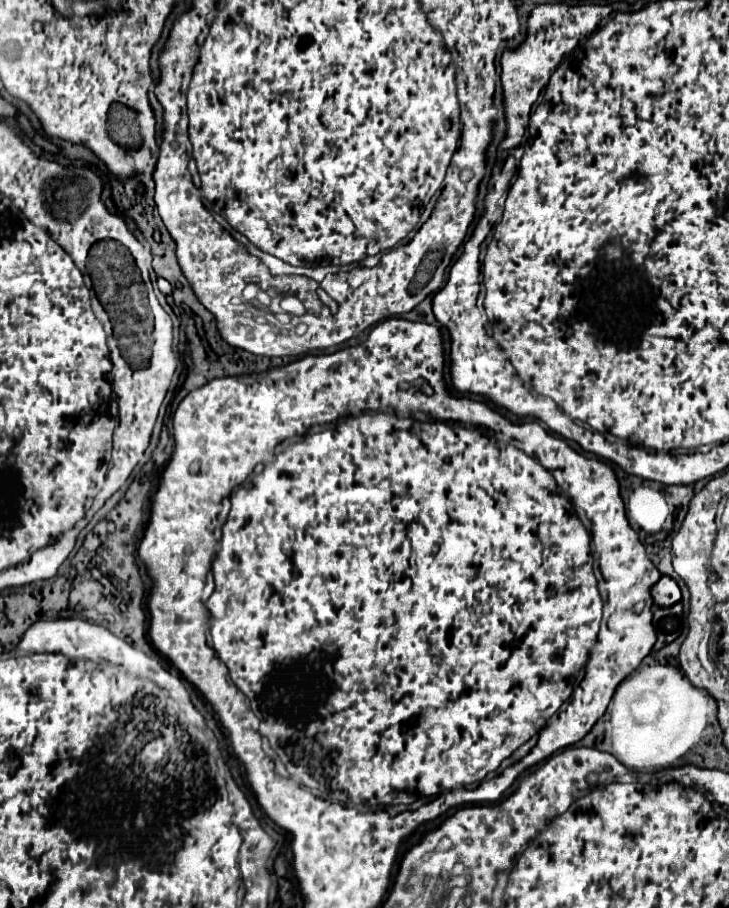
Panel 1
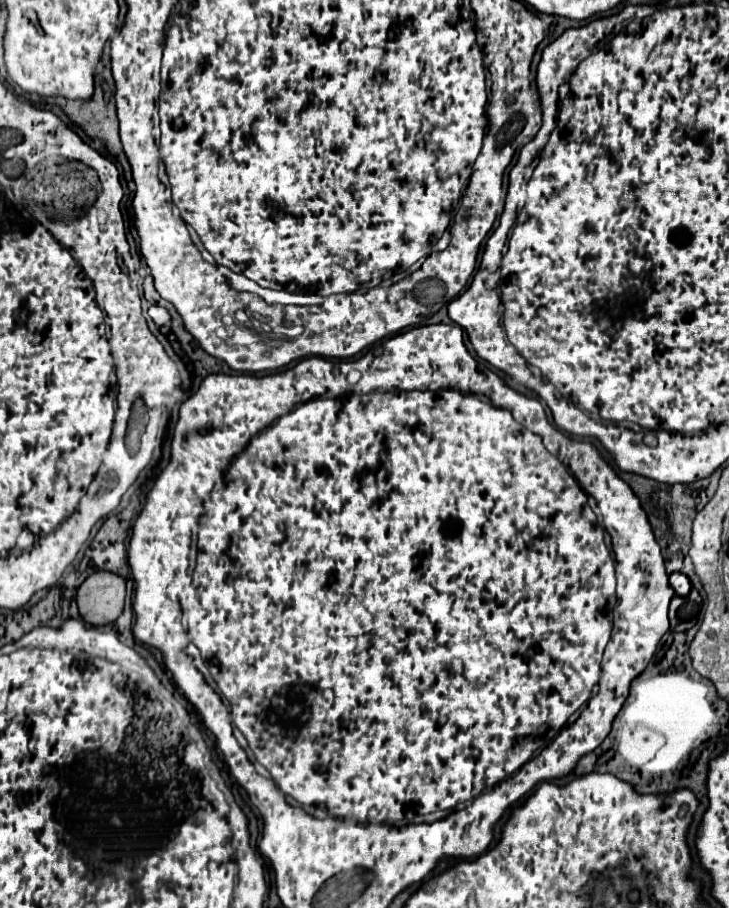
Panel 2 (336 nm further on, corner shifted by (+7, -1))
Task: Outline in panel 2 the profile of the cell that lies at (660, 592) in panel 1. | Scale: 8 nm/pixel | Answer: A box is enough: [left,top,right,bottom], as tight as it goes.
[670,573,690,597]

